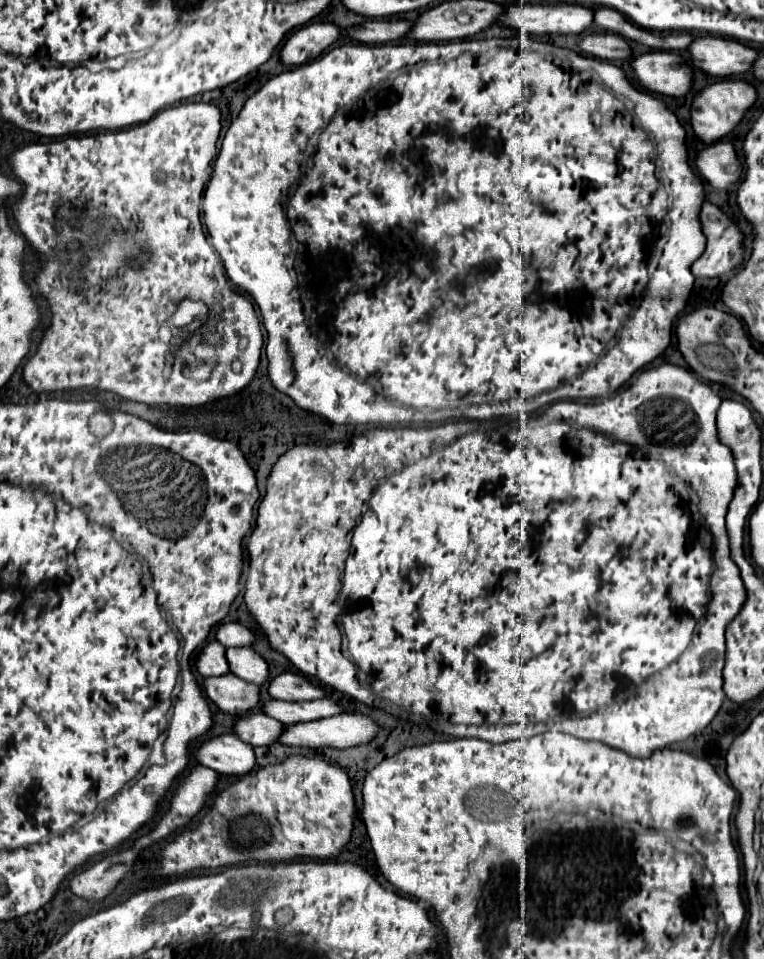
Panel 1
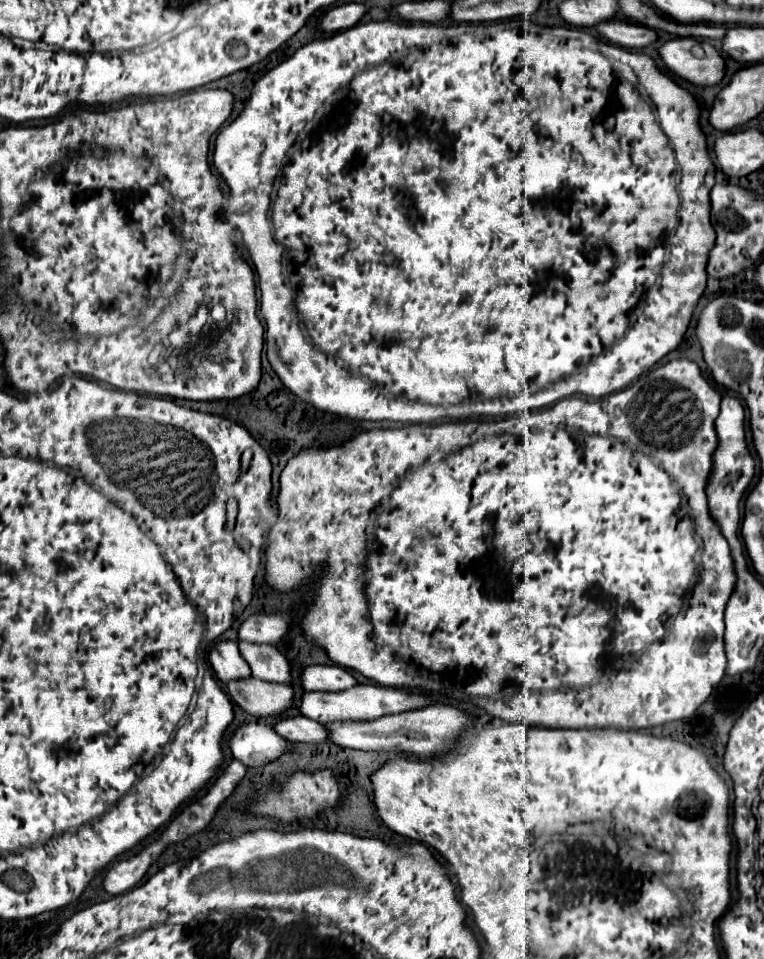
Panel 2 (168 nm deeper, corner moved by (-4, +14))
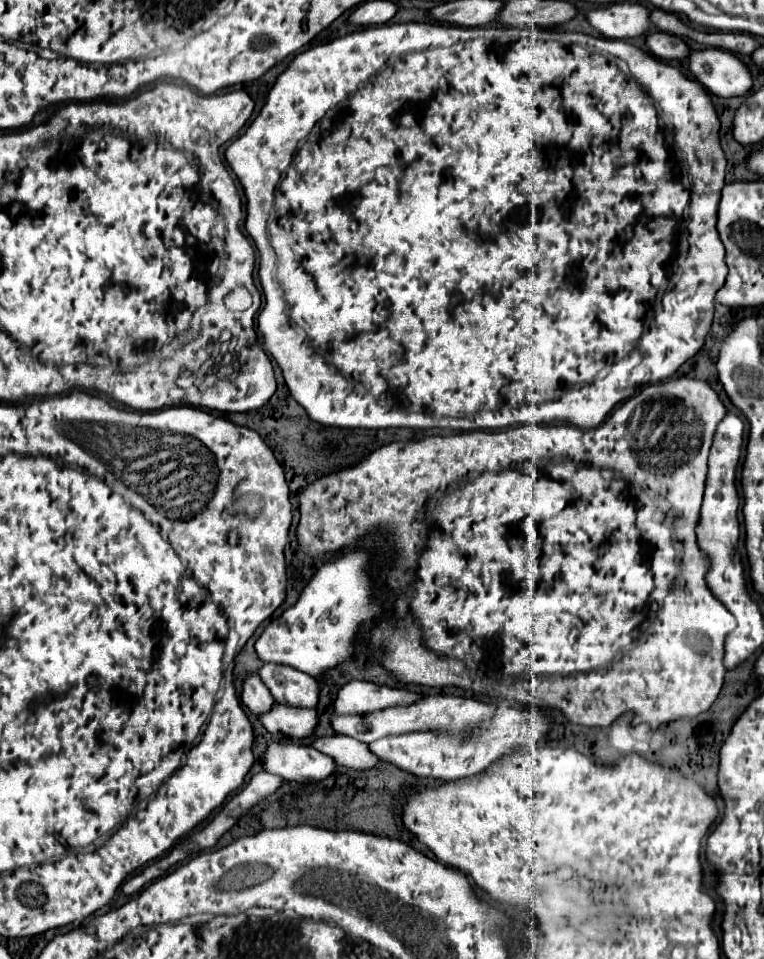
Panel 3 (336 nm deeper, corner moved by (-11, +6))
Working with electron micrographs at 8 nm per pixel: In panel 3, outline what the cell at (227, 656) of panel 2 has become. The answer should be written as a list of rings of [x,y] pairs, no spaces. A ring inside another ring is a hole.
[[[249,675],[249,677],[245,677],[241,701],[243,701],[243,705],[245,705],[253,715],[257,715],[257,717],[263,715],[263,713],[267,713],[267,711],[275,705],[275,699],[271,697],[269,689],[263,685],[263,681],[259,679],[259,675]]]

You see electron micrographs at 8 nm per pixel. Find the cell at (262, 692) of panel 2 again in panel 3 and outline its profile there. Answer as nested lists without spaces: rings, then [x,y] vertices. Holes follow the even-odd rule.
[[[275,705],[269,713],[259,717],[263,727],[277,735],[289,739],[311,737],[317,727],[317,711],[315,709],[293,709],[289,705]]]

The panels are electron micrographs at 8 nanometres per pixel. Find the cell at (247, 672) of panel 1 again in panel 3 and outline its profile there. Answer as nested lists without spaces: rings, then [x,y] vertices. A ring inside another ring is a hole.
[[[263,665],[259,669],[261,681],[269,687],[279,705],[315,709],[319,703],[319,683],[297,669],[285,665]]]

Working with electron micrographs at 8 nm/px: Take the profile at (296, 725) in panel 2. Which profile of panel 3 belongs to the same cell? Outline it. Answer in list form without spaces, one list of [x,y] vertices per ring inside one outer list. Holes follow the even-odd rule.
[[[335,735],[335,737],[319,737],[313,743],[315,749],[321,753],[331,755],[339,765],[355,769],[355,771],[369,771],[381,763],[381,759],[371,753],[367,743],[355,741],[347,735]]]

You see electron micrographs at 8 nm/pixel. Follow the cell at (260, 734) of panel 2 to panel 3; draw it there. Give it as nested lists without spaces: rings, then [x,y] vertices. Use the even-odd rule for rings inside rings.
[[[271,743],[263,759],[269,773],[297,783],[323,781],[337,769],[335,759],[329,755],[297,743]]]

